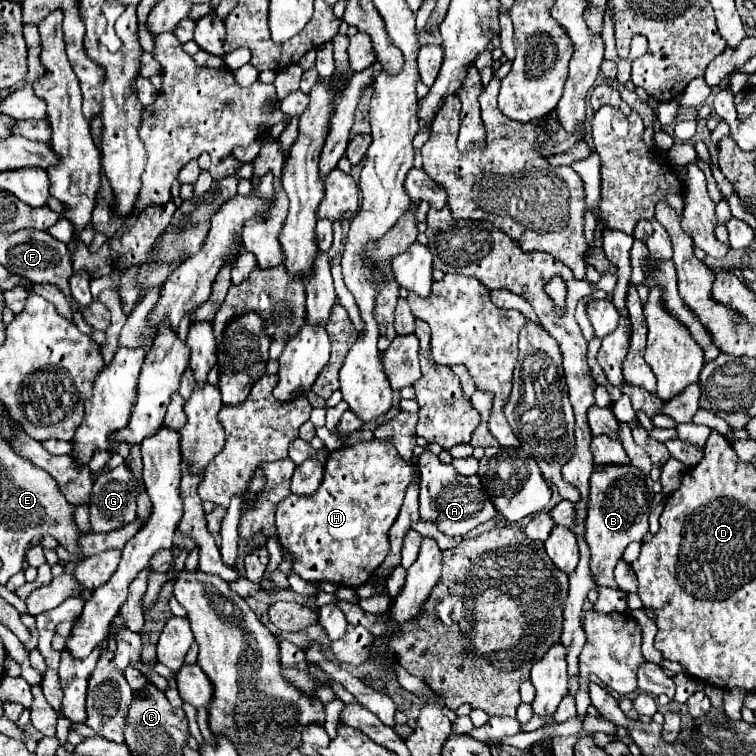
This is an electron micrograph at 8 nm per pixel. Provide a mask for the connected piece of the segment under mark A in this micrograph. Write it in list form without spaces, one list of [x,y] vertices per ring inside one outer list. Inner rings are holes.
[[[424,453],[418,457],[420,469],[420,517],[434,521],[444,535],[466,535],[480,523],[496,515],[494,505],[490,503],[478,475],[464,477],[454,471],[452,465],[444,465],[434,453]]]

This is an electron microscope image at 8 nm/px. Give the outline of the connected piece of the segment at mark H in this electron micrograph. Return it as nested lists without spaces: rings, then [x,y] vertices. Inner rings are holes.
[[[374,439],[374,441],[370,441],[370,443],[356,443],[354,447],[342,447],[342,449],[334,451],[334,453],[328,457],[326,465],[324,465],[324,481],[322,481],[322,485],[318,487],[316,493],[306,495],[306,497],[302,497],[302,495],[290,495],[290,497],[286,497],[286,499],[278,505],[278,509],[276,509],[278,537],[280,537],[280,543],[292,553],[294,571],[296,571],[304,581],[312,581],[312,583],[328,581],[328,583],[334,583],[334,585],[356,587],[366,582],[368,577],[374,575],[374,571],[382,565],[382,561],[386,559],[386,555],[388,555],[388,551],[390,551],[388,531],[390,531],[394,519],[398,517],[398,511],[400,511],[400,507],[402,507],[402,499],[404,499],[404,491],[406,491],[406,487],[410,485],[412,477],[414,477],[414,465],[412,465],[412,461],[402,461],[400,455],[398,455],[398,451],[396,451],[396,447],[394,447],[390,441],[378,441],[378,439]]]

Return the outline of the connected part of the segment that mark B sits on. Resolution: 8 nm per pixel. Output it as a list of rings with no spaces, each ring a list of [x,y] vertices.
[[[604,467],[590,477],[590,507],[586,517],[586,543],[590,547],[590,571],[598,587],[618,589],[614,581],[614,567],[622,551],[632,541],[642,541],[648,533],[648,515],[654,491],[652,479],[644,477],[636,467]]]

